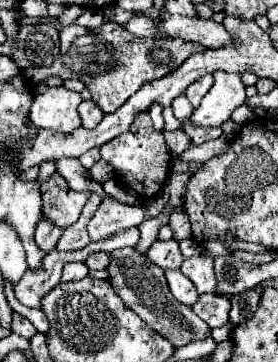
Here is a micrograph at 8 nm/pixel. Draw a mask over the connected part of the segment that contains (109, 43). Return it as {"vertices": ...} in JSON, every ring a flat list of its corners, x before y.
{"vertices":[[106,21,98,29,74,23,60,31,60,55,54,63,50,67,28,67,24,69,24,77,30,83,42,83,48,77,78,79,86,85,92,99,104,113,114,113,132,93,140,89,140,85,176,71,192,53,202,49,204,47,182,39,136,37,114,21]]}

